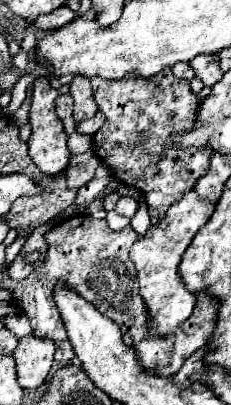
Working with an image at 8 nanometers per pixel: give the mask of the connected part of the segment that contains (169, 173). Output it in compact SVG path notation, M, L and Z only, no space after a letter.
M163 70L151 78L137 78L133 74L123 76L123 80L91 78L91 86L99 110L107 118L101 130L93 136L93 150L97 156L107 156L105 163L114 179L139 188L149 206L151 222L157 224L163 220L167 208L179 200L183 192L193 190L197 178L205 176L209 170L209 158L213 154L211 146L165 152L171 136L195 128L199 96L191 92L189 80L177 78L171 70Z

